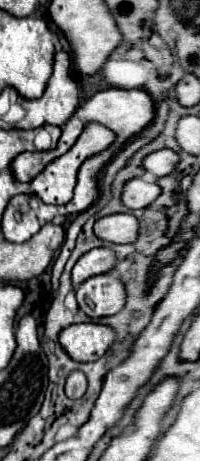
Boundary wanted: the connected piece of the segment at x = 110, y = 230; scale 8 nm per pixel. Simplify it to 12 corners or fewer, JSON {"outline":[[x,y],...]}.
{"outline":[[132,214],[96,220],[94,234],[106,242],[130,244],[138,238]]}

